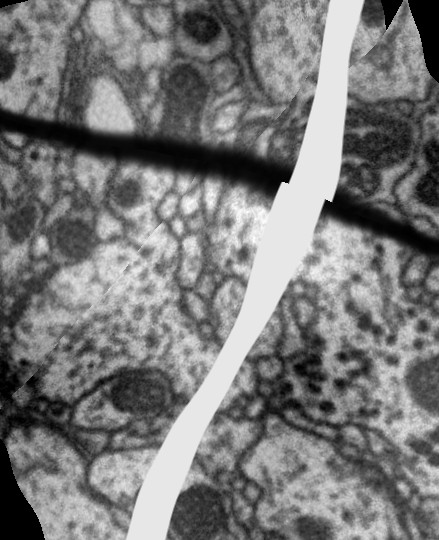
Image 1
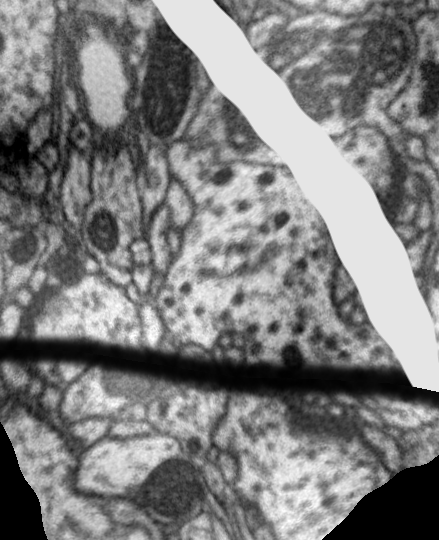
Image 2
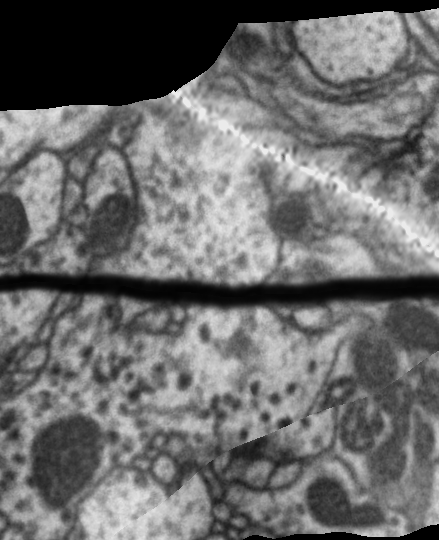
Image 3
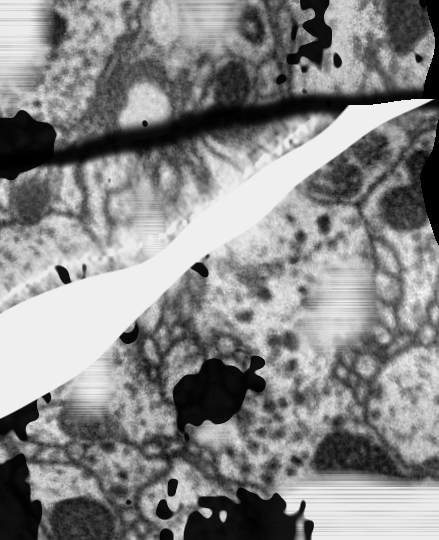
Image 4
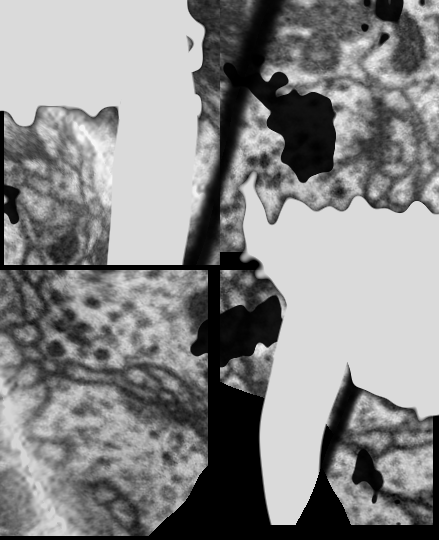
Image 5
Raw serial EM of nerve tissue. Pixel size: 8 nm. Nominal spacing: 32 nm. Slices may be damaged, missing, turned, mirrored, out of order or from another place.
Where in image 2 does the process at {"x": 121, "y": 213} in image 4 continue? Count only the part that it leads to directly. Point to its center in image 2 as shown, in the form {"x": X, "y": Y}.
{"x": 142, "y": 253}

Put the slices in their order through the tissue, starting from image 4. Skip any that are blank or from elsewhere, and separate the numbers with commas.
4, 3, 1, 5, 2

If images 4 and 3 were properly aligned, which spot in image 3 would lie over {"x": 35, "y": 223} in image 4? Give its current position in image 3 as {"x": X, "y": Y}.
{"x": 267, "y": 225}

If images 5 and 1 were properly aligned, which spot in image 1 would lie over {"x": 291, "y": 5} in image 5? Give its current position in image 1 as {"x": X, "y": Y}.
{"x": 350, "y": 134}

